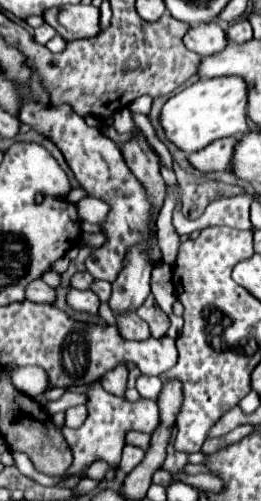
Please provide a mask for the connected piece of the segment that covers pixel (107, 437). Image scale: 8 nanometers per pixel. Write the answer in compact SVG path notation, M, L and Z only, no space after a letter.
M89 382L85 386L71 386L67 390L81 390L87 394L89 416L87 416L85 424L77 430L67 428L67 426L63 428L63 436L65 436L65 440L69 440L69 446L75 456L69 472L63 478L67 478L69 474L75 474L79 470L85 470L95 460L105 460L107 464L119 464L127 430L139 430L139 432L155 430L155 402L153 400L143 398L139 402L127 402L123 398L117 398L117 396L105 392L101 382Z

